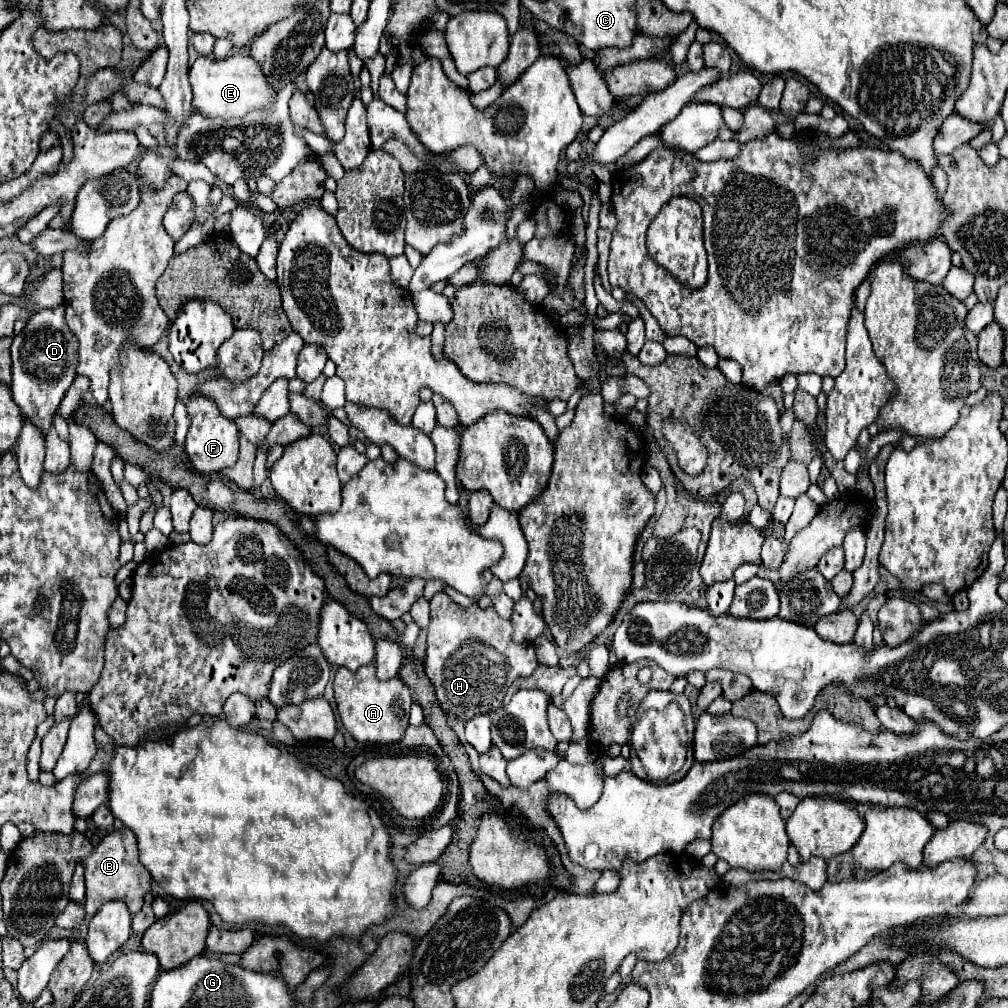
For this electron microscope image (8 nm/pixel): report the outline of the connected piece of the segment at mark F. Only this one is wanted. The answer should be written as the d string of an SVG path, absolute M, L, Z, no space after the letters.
M192 396L186 402L186 410L190 416L190 430L186 436L186 452L190 456L190 462L198 472L222 472L224 468L230 468L238 460L238 426L234 420L226 418L216 402L208 396Z

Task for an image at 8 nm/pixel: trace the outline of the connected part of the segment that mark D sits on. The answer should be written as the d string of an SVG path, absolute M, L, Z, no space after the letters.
M64 304L54 310L42 310L28 320L22 334L14 336L12 342L12 398L20 406L26 420L30 420L44 436L52 428L52 418L76 376L76 336L72 336L66 324Z

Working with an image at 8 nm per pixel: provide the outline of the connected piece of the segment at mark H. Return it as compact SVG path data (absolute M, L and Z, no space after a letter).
M438 592L430 600L430 614L432 614L432 620L428 626L428 650L426 650L424 670L436 688L436 698L444 708L444 712L454 714L460 720L470 720L472 716L488 714L496 710L502 704L502 698L510 688L510 684L520 676L530 676L538 666L534 646L514 644L510 638L512 636L510 620L500 620L494 608L482 610L476 604L462 608L460 604L452 602L450 596L446 596L444 592Z

